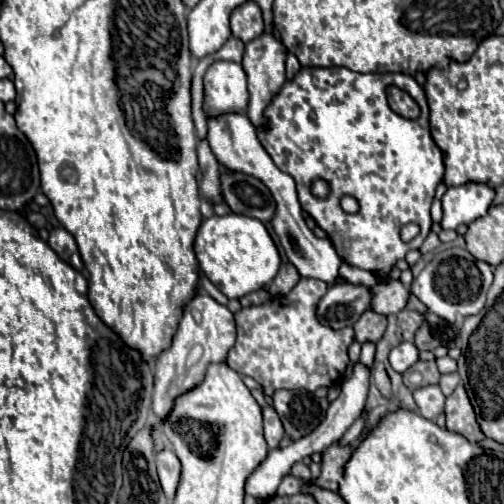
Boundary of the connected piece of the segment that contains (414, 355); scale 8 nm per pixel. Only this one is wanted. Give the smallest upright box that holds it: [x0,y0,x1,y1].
[388,342,418,372]

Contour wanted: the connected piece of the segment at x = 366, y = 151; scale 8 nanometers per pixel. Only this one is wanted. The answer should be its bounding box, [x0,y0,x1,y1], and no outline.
[258,66,444,274]

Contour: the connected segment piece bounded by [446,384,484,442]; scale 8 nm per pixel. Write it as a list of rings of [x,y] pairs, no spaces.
[[[458,384],[456,390],[446,398],[446,430],[464,436],[470,442],[480,442],[484,436],[474,420],[472,404],[466,396],[464,384]]]

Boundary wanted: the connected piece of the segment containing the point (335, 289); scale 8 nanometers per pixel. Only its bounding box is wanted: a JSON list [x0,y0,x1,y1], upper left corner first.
[318,284,372,328]

